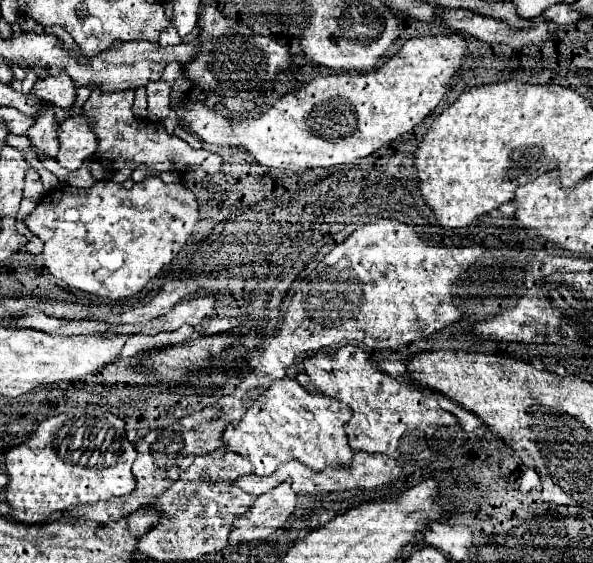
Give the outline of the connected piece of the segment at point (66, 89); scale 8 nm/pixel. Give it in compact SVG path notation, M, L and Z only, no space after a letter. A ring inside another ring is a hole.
M58 73L54 77L36 81L32 87L32 95L46 103L50 101L54 107L70 109L76 99L76 87L70 81L70 77L66 77L66 73Z

